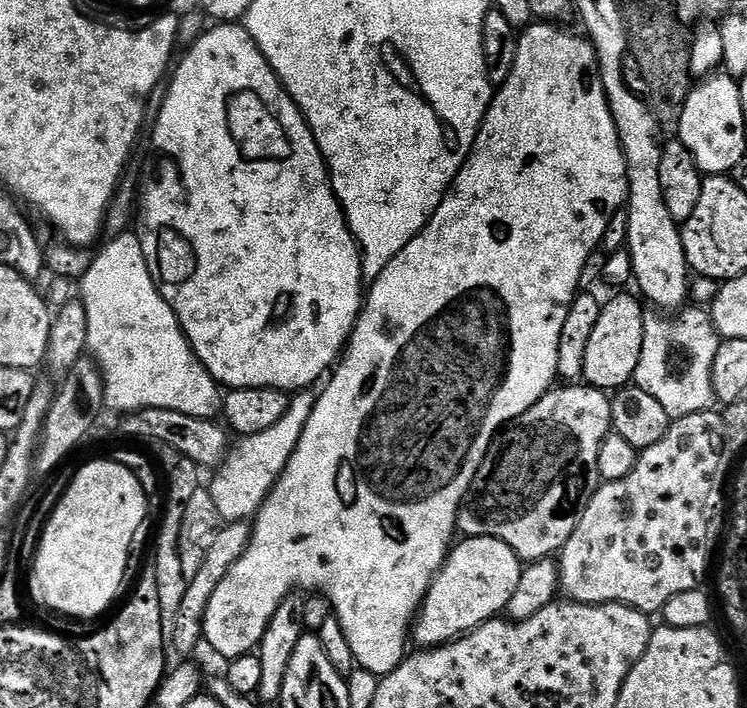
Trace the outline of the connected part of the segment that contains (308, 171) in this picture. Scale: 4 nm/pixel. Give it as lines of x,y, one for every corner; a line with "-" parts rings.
220,22
212,27
201,32
194,43
187,45
185,52
188,53
181,58
180,65
178,60
171,73
172,85
164,96
156,129
152,132
152,165
148,168
149,176
144,180
144,232
139,233
139,238
144,247
148,269
162,298
166,298
166,302
174,310
196,357
217,382
229,389
302,390
298,388
314,383
324,371
327,373
341,359
352,338
352,330
360,319
362,297
366,292
360,246
348,229
348,220
344,217
344,209
340,207
340,200
332,188
324,155
316,144
314,134
308,129
307,120
300,113
299,106
293,102
291,94
280,85
280,79
266,62
254,38
250,38
247,28
240,22

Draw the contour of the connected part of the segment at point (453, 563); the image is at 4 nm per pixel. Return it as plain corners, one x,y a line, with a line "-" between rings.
470,536
461,541
449,551
414,621
414,640
421,649
449,644
473,632
479,624
497,619
518,590
522,561
506,542
489,536

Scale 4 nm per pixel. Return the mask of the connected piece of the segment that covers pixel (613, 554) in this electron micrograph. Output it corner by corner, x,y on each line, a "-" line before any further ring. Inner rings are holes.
707,410
686,414
685,417
673,419
668,425
668,432
662,442
654,442
654,446
643,449
636,457
634,470
626,474
621,480
610,480
601,483
600,489
590,498
574,534
565,542
558,553
558,567
560,570
560,592
565,601
573,604
625,604
627,608
636,608
645,614
659,613
676,594
683,591
694,591
701,587
700,579
708,572
708,555
712,552
712,543
720,532
720,511
726,508
726,484
724,475
728,472
726,457
726,420
716,413

